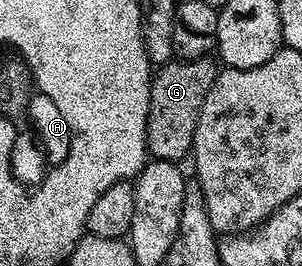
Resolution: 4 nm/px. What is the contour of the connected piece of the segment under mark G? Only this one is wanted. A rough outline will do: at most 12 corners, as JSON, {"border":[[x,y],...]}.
{"border":[[208,56],[153,73],[148,154],[189,157],[206,92]]}

